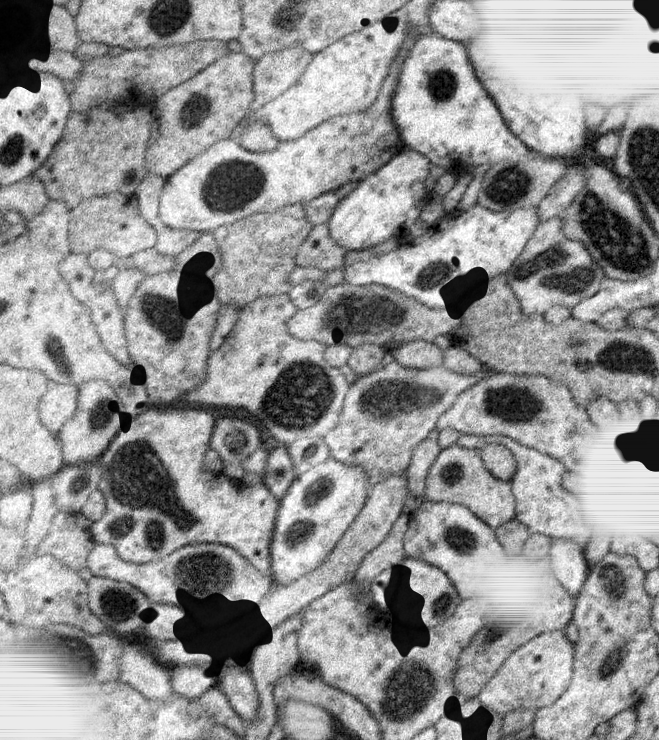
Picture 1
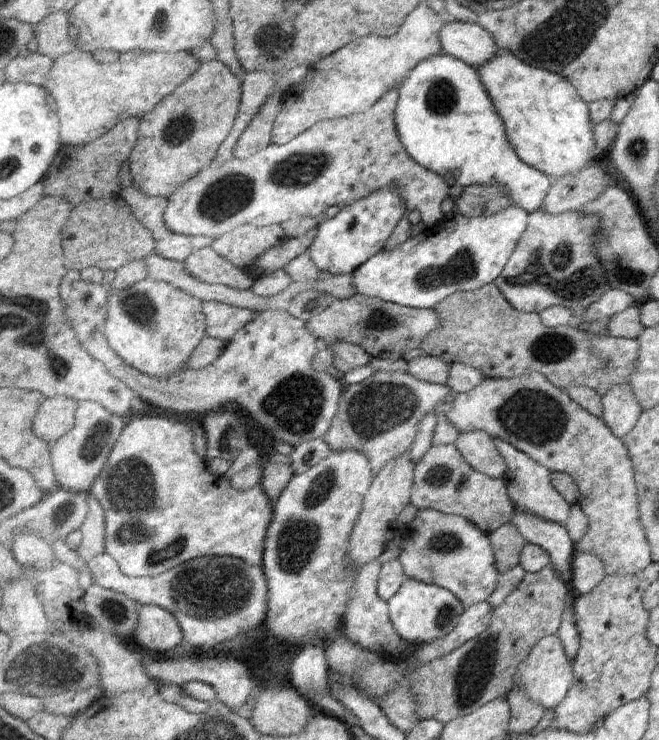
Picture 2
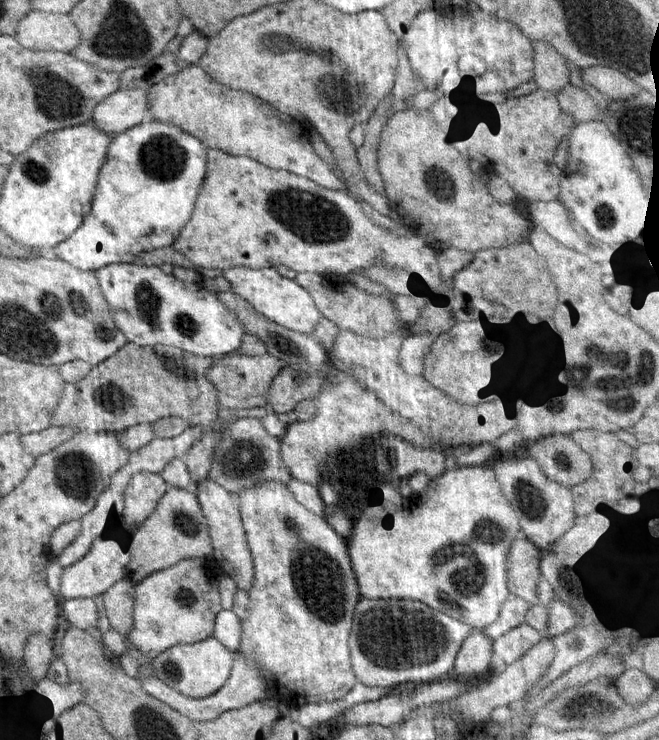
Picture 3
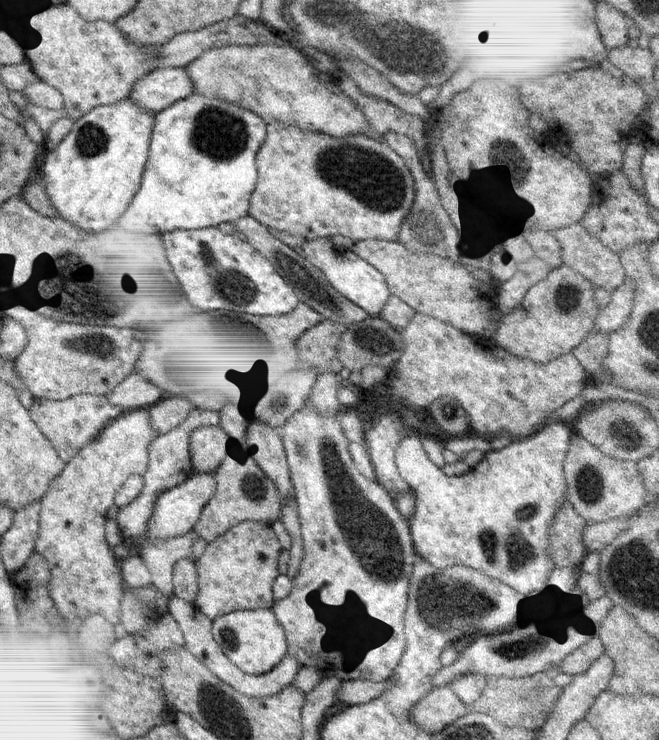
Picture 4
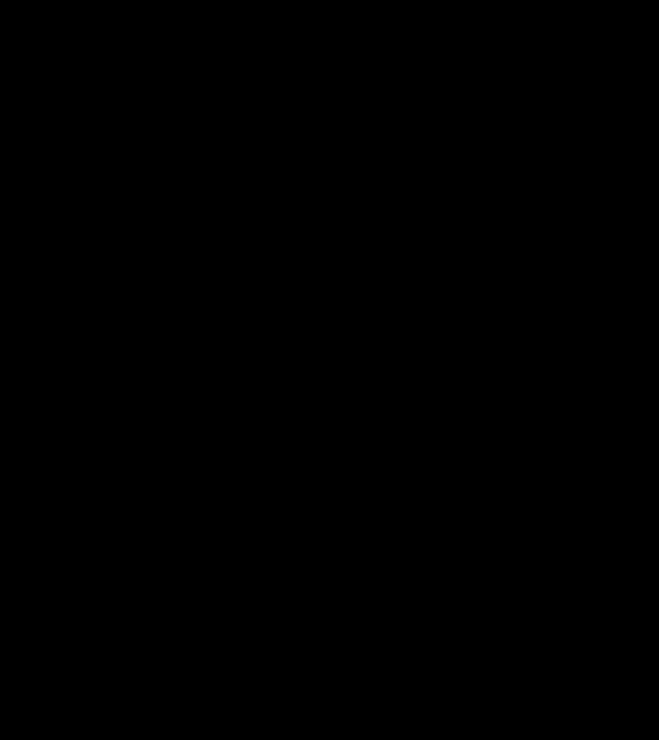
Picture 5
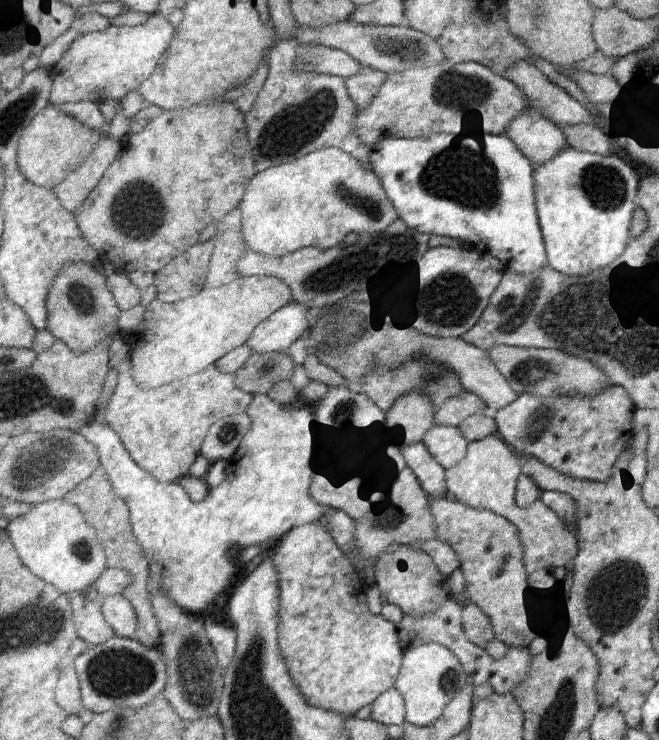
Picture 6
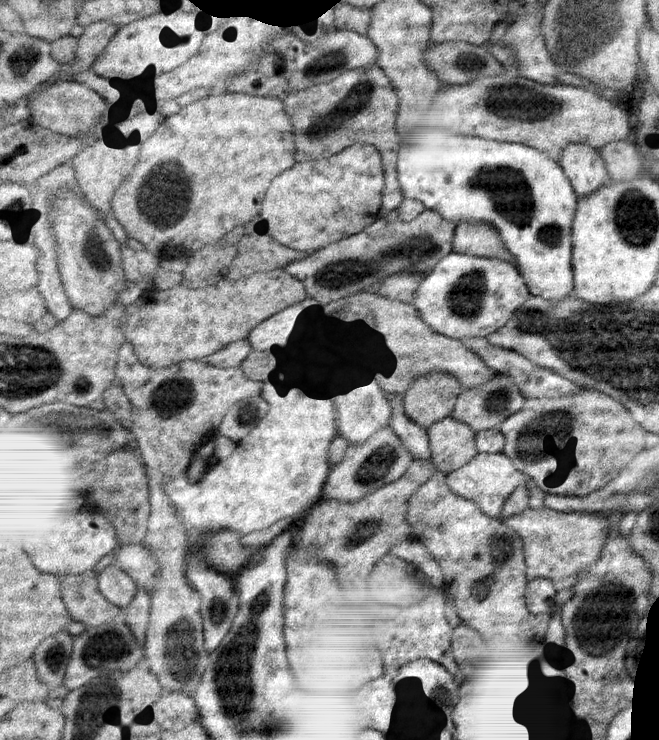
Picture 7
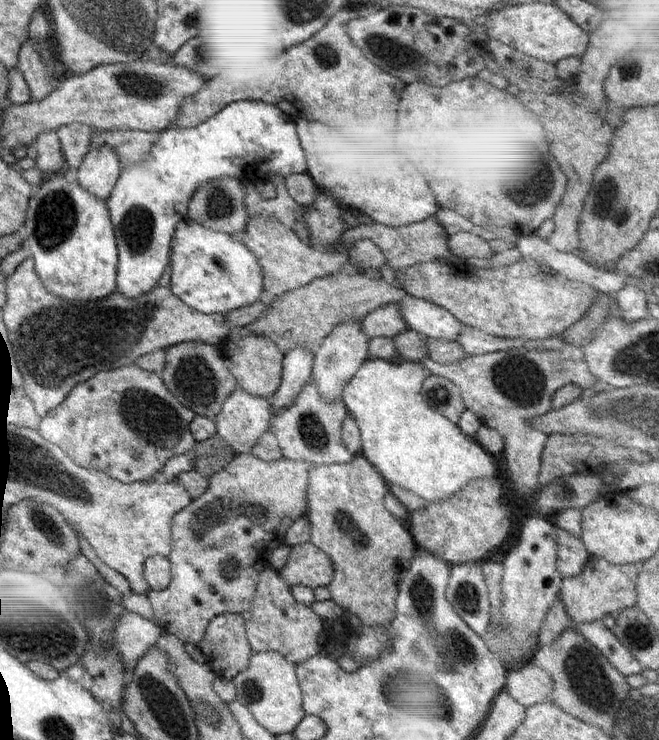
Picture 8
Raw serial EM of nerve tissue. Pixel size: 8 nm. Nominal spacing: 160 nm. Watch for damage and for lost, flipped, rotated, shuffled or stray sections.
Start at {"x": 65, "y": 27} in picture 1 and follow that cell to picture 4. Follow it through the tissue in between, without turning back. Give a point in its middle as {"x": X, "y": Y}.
{"x": 614, "y": 28}

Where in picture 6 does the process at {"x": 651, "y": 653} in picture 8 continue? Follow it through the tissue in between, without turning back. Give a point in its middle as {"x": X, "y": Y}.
{"x": 67, "y": 691}

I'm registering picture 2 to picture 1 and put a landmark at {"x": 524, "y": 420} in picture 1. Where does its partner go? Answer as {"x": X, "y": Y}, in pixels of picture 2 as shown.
{"x": 521, "y": 426}

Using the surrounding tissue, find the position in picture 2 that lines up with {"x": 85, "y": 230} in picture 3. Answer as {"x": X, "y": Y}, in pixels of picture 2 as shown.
{"x": 527, "y": 177}

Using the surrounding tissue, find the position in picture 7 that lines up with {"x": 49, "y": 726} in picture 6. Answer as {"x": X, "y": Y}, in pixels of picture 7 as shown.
{"x": 35, "y": 698}

